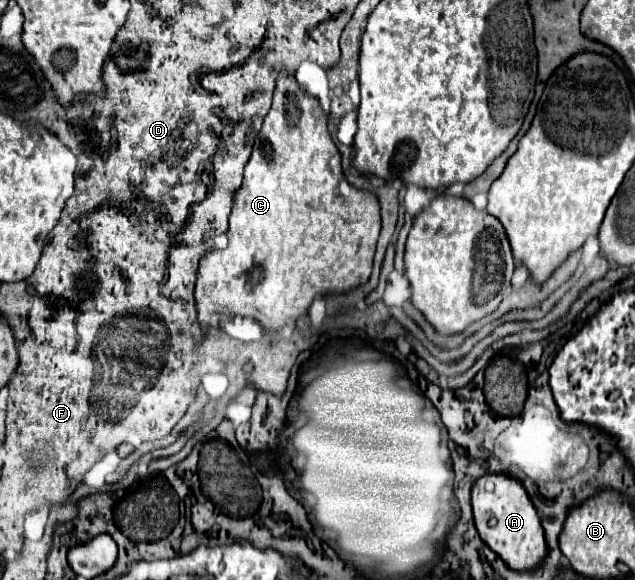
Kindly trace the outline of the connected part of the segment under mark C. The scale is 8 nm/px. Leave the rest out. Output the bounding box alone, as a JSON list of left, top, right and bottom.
[195,73,381,335]

